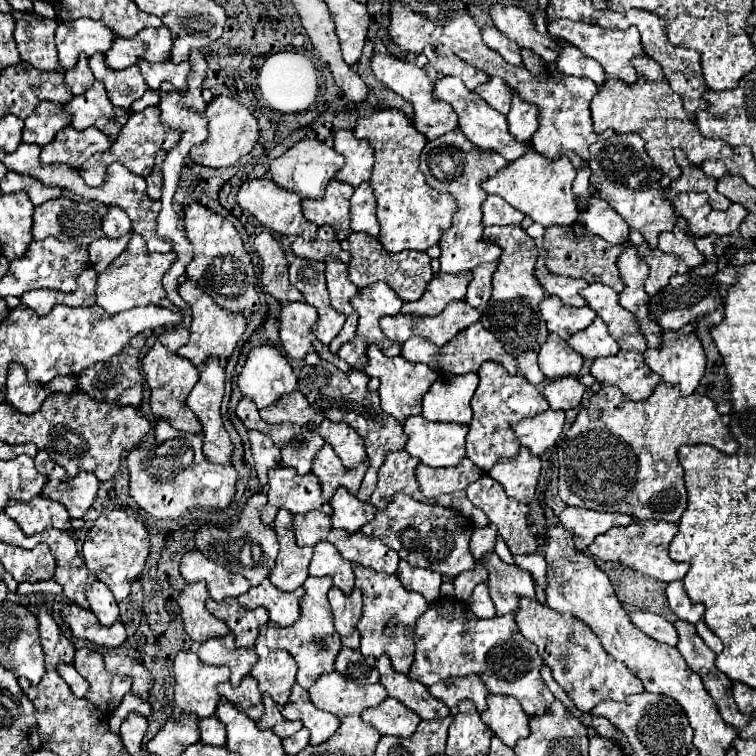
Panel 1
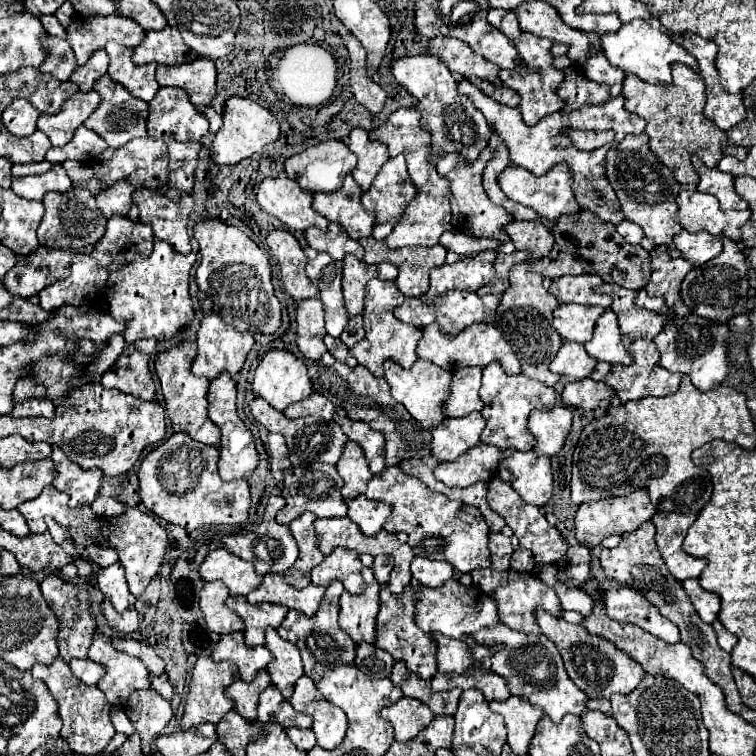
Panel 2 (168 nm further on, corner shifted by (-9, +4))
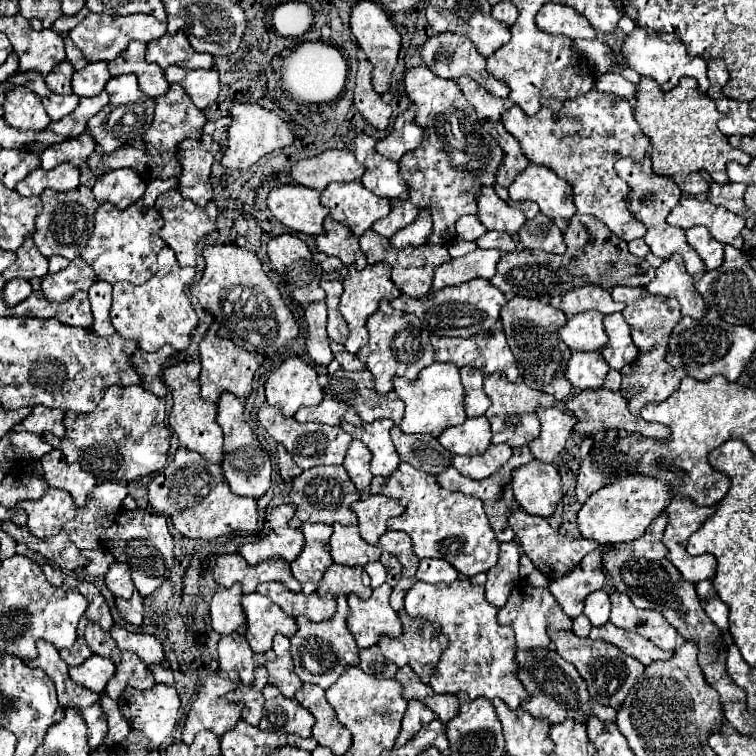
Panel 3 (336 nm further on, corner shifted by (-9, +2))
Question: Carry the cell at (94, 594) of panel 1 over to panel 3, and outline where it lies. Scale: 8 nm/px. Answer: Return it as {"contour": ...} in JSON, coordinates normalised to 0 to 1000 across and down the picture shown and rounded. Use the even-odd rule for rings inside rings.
{"contour":[[[149,743],[139,759],[139,772],[142,778],[155,788],[155,791],[173,791],[179,775],[173,770],[173,759],[168,754],[165,746],[160,743]]]}

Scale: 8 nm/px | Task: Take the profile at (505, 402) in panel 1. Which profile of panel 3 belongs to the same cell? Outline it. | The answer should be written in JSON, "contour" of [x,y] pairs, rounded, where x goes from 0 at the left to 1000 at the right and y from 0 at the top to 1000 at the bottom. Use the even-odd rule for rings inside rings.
{"contour":[[[652,492],[647,497],[642,497],[642,508],[639,513],[644,516],[644,524],[649,526],[649,537],[642,545],[647,561],[649,561],[649,571],[652,571],[652,587],[673,587],[676,593],[684,590],[697,590],[702,582],[708,582],[708,577],[713,577],[713,553],[710,553],[710,540],[713,537],[731,537],[734,526],[705,516],[700,511],[694,511],[692,505],[673,505],[668,500],[665,492]]]}

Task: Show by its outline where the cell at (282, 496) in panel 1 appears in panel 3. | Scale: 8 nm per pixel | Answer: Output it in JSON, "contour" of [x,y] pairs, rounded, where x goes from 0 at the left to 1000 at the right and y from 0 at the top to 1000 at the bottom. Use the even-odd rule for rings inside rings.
{"contour":[[[417,616],[411,622],[403,622],[388,635],[385,646],[385,667],[393,669],[393,677],[388,680],[382,696],[385,698],[398,698],[401,690],[422,690],[422,693],[472,693],[472,683],[464,675],[464,667],[478,659],[475,648],[467,646],[470,640],[464,638],[459,622],[454,616]]]}

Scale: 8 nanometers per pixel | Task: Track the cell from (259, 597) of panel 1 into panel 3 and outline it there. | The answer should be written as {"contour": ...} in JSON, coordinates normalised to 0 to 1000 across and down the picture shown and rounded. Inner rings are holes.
{"contour":[[[348,770],[340,775],[340,783],[348,788],[356,788],[361,799],[366,799],[377,812],[393,817],[393,815],[406,815],[414,823],[427,823],[440,817],[446,807],[446,796],[438,788],[422,788],[422,786],[388,786],[380,780],[377,772],[372,770]]]}

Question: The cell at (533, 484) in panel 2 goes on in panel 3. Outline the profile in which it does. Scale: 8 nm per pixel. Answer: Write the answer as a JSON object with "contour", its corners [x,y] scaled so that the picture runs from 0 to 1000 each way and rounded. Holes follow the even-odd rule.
{"contour":[[[702,608],[679,624],[679,651],[697,680],[726,685],[745,656],[742,630],[731,614]]]}

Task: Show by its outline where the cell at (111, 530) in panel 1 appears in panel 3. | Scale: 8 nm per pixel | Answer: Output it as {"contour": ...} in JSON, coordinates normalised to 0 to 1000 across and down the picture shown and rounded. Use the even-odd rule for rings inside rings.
{"contour":[[[187,672],[163,675],[142,698],[142,728],[152,741],[171,749],[176,772],[187,788],[202,786],[224,765],[224,751],[229,749],[229,709],[224,706],[221,685],[213,680],[200,680]]]}

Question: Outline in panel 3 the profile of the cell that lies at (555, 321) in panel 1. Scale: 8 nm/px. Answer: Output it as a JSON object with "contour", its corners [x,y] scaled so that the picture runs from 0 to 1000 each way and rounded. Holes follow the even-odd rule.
{"contour":[[[787,410],[753,421],[739,437],[739,444],[758,466],[795,466],[798,455],[806,452],[798,434],[798,415],[790,415]]]}

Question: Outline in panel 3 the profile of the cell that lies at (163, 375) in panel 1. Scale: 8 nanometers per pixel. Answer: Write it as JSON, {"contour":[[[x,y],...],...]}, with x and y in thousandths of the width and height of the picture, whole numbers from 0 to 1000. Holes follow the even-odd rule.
{"contour":[[[255,476],[255,479],[239,479],[216,492],[216,503],[226,513],[226,524],[229,524],[229,542],[224,550],[224,561],[234,571],[239,593],[263,598],[276,611],[290,614],[295,606],[295,571],[292,563],[284,558],[287,537],[271,532],[263,524],[263,489],[266,489],[263,476]]]}

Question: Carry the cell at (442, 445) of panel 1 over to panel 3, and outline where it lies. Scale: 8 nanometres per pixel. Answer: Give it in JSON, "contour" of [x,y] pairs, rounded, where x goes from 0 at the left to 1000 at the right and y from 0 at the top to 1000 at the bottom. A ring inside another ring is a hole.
{"contour":[[[642,550],[618,553],[612,561],[589,569],[578,582],[597,601],[615,601],[615,603],[639,601],[649,587],[647,558]]]}

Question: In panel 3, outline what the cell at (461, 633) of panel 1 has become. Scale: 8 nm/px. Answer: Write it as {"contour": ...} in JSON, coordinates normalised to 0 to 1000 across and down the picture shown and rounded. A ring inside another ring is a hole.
{"contour":[[[684,860],[684,878],[687,878],[687,899],[700,915],[700,926],[689,931],[692,939],[697,939],[708,950],[721,950],[729,958],[742,958],[747,952],[774,955],[779,947],[790,947],[795,955],[813,955],[816,939],[800,937],[792,931],[782,918],[776,915],[776,905],[771,902],[769,892],[755,881],[750,873],[745,873],[731,860]]]}

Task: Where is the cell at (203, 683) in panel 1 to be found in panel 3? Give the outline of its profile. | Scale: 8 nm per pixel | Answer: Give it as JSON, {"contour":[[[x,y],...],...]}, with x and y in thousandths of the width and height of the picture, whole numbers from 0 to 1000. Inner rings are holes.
{"contour":[[[311,889],[303,897],[290,892],[279,892],[255,929],[245,960],[242,960],[242,981],[253,984],[258,971],[266,966],[279,966],[287,974],[295,974],[306,960],[311,960],[319,950],[319,934],[300,929],[298,918],[316,907],[316,894]]]}

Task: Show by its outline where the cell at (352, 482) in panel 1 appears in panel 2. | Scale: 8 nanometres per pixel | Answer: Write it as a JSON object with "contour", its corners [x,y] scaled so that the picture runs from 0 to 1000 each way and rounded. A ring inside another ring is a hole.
{"contour":[[[459,585],[454,593],[454,601],[446,611],[446,624],[454,632],[454,656],[456,659],[470,659],[475,653],[483,653],[485,638],[493,632],[485,608],[480,606],[478,593],[470,585]]]}

